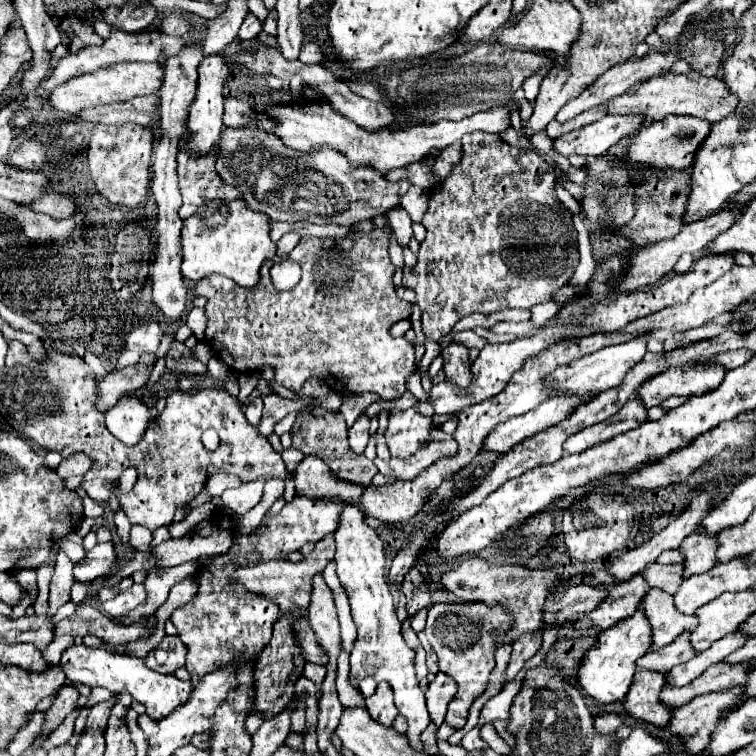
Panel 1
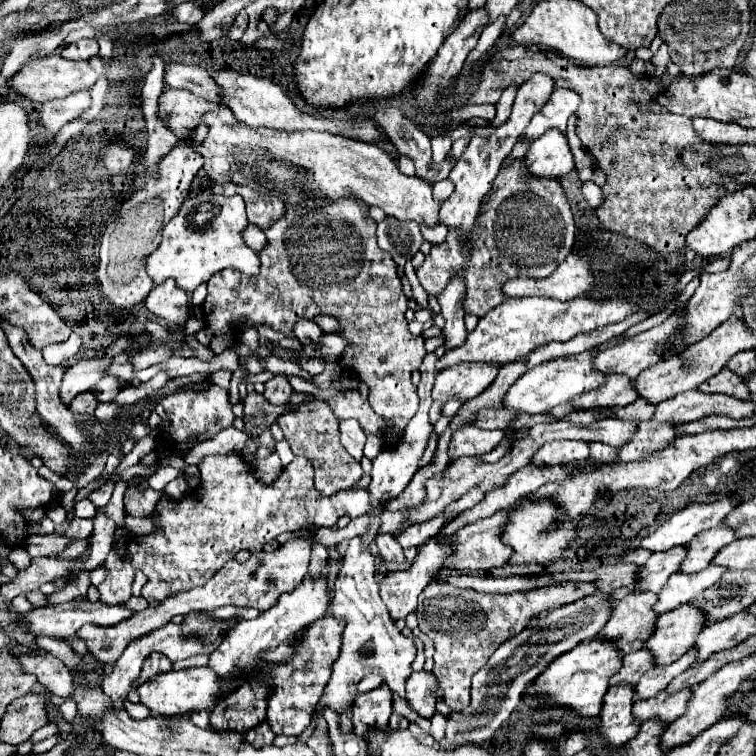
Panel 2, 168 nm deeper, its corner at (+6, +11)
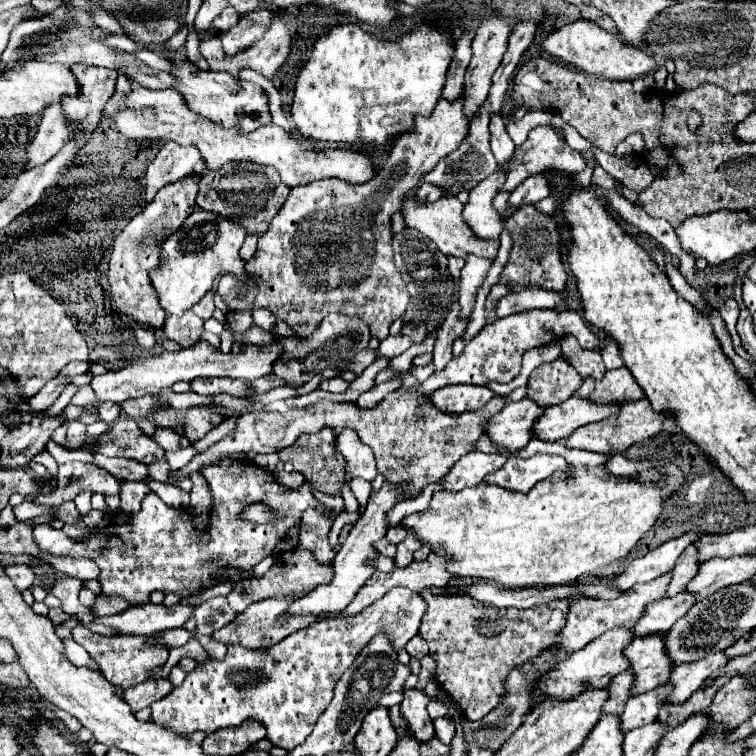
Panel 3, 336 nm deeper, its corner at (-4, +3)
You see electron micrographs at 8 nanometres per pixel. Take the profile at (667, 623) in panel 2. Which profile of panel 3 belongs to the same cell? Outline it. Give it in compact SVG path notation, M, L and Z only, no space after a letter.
M658 635L634 639L624 649L624 657L630 661L630 671L634 673L632 695L664 685L670 677L672 663L664 651L664 639Z

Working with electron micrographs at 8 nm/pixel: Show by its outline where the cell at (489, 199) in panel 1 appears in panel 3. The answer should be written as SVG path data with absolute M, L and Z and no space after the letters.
M528 205L518 209L514 217L510 217L504 223L514 239L514 247L510 251L510 261L504 267L504 273L500 281L510 285L510 291L522 289L520 283L530 283L530 287L542 287L542 289L552 289L552 291L564 291L566 289L566 271L560 261L560 229L558 223L548 217L540 215L536 207Z

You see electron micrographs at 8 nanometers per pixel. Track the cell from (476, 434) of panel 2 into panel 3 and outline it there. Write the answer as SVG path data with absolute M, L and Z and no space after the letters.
M466 453L442 479L442 489L456 493L464 487L474 487L484 479L486 473L500 469L506 459L508 457L500 453Z

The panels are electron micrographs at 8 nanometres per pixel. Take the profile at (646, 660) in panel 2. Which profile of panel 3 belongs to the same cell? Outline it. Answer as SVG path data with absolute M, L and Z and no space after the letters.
M624 671L624 673L616 675L608 685L608 699L602 705L602 713L620 715L624 711L626 701L630 699L632 685L634 685L634 675L630 671Z

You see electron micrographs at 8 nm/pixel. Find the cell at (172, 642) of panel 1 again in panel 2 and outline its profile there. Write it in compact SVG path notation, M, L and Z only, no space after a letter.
M152 653L146 661L144 661L144 667L142 667L142 673L140 677L134 681L134 687L138 687L140 683L148 681L150 677L158 675L158 673L164 673L164 671L170 671L172 669L172 661L168 657L162 657L162 653Z

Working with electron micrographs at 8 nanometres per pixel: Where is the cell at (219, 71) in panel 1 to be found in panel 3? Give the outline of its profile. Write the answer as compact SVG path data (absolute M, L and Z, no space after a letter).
M188 175L188 177L180 179L178 183L166 185L154 197L154 201L148 203L144 207L144 211L140 215L136 215L120 231L120 235L114 239L112 255L110 255L110 267L108 267L108 281L110 281L112 299L118 307L118 311L122 315L130 317L136 323L150 325L150 327L156 327L156 329L164 325L166 313L158 305L156 291L150 285L148 269L160 265L160 245L164 243L164 239L168 235L176 233L176 229L180 229L184 219L196 209L194 199L196 199L196 193L198 193L198 181L200 181L200 177Z

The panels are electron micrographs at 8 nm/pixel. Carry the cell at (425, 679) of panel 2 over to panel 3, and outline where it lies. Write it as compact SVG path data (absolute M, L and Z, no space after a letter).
M410 689L410 691L404 691L404 701L400 705L400 713L406 719L406 733L420 743L430 741L434 737L432 719L426 713L428 701L430 699L426 697L424 691Z

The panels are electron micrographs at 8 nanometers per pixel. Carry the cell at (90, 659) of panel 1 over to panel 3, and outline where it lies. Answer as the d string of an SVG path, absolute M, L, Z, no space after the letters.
M396 587L354 617L316 621L268 649L226 645L228 653L224 661L208 659L200 669L188 673L180 687L174 687L162 701L152 703L152 721L186 737L194 731L208 735L216 729L238 727L254 719L266 727L266 739L272 741L272 745L290 751L312 733L320 713L332 701L336 681L352 667L364 645L368 645L376 633L384 633L388 641L392 641L392 647L400 651L418 635L424 613L426 601L418 593Z

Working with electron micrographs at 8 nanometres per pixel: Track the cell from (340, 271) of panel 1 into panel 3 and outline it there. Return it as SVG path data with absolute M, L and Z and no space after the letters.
M462 97L454 103L440 99L430 117L416 117L414 131L404 133L394 143L386 165L368 183L350 185L340 179L322 179L294 187L280 213L272 219L266 235L258 237L256 253L248 261L250 269L246 263L246 273L256 277L256 281L240 281L232 275L224 275L220 279L216 291L228 303L230 311L248 311L256 307L270 309L276 319L286 321L300 339L306 339L328 313L344 313L350 317L356 315L370 325L374 337L378 337L380 341L386 339L390 325L406 311L406 305L410 301L400 271L392 261L390 217L400 211L404 197L420 185L422 175L432 171L436 163L452 153L468 135L468 121L462 113L462 107Z

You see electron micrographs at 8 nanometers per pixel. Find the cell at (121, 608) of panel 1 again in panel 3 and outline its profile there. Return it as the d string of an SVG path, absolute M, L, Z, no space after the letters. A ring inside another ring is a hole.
M222 459L210 465L202 465L200 473L204 475L204 479L208 481L208 487L212 491L212 517L210 517L210 529L208 531L198 531L192 527L192 519L190 513L184 509L174 509L162 503L162 499L156 493L148 493L142 509L134 515L130 515L128 525L120 527L116 523L110 523L106 529L102 531L92 531L84 541L74 541L70 539L62 529L52 529L50 525L36 525L34 527L34 539L40 545L40 549L48 551L50 555L56 557L86 557L96 561L98 569L100 569L100 587L104 595L120 595L124 599L128 599L134 605L144 605L150 599L152 591L162 591L162 593L176 593L180 597L186 597L190 593L198 593L204 587L208 589L208 585L212 583L212 571L218 571L220 567L230 567L230 559L234 559L234 553L242 553L238 549L274 549L286 535L286 531L292 525L300 523L300 515L306 507L320 507L324 509L312 495L310 485L302 485L298 491L290 491L282 485L276 483L274 475L264 471L262 467L256 467L252 461L232 461L232 459ZM262 501L266 503L274 513L286 515L284 519L278 519L274 523L266 523L266 525L256 525L250 521L242 519L242 509L244 505Z

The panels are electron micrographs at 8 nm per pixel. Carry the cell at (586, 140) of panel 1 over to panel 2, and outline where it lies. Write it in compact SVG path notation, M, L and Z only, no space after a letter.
M548 129L540 135L526 153L528 171L536 177L558 179L574 169L574 155L568 137L558 129Z

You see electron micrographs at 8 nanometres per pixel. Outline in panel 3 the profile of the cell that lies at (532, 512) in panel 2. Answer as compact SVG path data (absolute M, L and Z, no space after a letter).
M568 451L564 457L572 469L568 477L564 473L554 473L552 477L540 481L528 493L516 493L504 487L480 483L476 487L462 489L458 493L436 491L432 495L430 507L424 513L406 515L402 525L408 527L422 543L428 543L434 553L444 559L452 559L454 565L448 567L452 575L494 581L500 587L554 587L572 583L582 575L594 573L616 559L626 557L632 547L642 539L646 531L658 521L664 501L672 497L684 485L684 471L674 463L662 465L664 485L642 483L630 477L616 477L606 469L606 461L612 455L590 453L590 451Z

